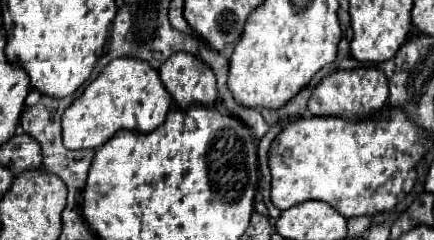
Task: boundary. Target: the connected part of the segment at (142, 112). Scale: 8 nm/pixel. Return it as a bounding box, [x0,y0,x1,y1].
[63,57,171,151]

